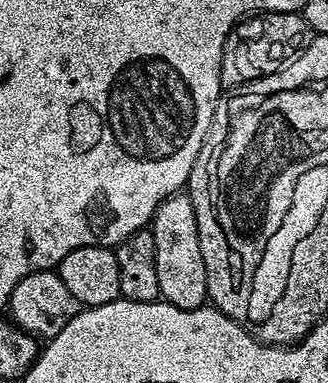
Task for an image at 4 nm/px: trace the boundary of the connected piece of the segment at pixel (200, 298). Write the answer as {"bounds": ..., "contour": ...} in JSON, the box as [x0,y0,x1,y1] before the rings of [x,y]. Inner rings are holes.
{"bounds":[152,194,207,310],"contour":[[[175,194],[162,201],[154,212],[152,231],[156,238],[156,275],[160,281],[159,297],[172,306],[180,306],[180,310],[196,310],[207,303],[206,271],[204,270],[204,254],[200,254],[200,230],[196,226],[196,210],[192,206],[189,195]]]}

